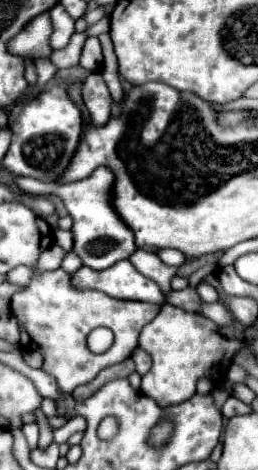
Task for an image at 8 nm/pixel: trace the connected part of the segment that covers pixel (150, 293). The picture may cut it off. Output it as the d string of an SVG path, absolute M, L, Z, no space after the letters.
M129 259L115 263L105 271L93 271L89 267L81 267L73 273L73 283L81 289L97 289L115 299L133 299L147 303L163 303L165 295L159 285L149 277L141 275Z

